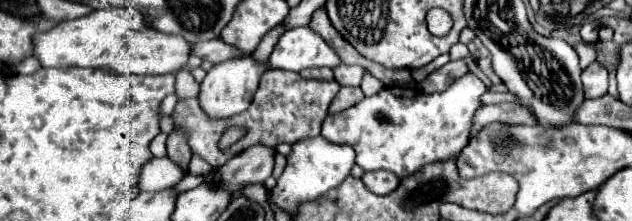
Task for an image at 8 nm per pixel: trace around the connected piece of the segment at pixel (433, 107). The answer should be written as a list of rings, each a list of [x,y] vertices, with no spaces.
[[[472,73],[456,79],[444,93],[432,93],[432,95],[424,95],[414,87],[384,87],[380,93],[372,97],[364,97],[354,107],[336,115],[328,115],[324,119],[322,133],[324,133],[324,139],[332,143],[348,143],[356,151],[356,163],[364,171],[388,169],[398,177],[408,177],[420,171],[428,163],[450,161],[452,157],[460,155],[460,151],[470,141],[472,117],[476,109],[482,105],[480,97],[484,93],[486,93],[486,85]]]

